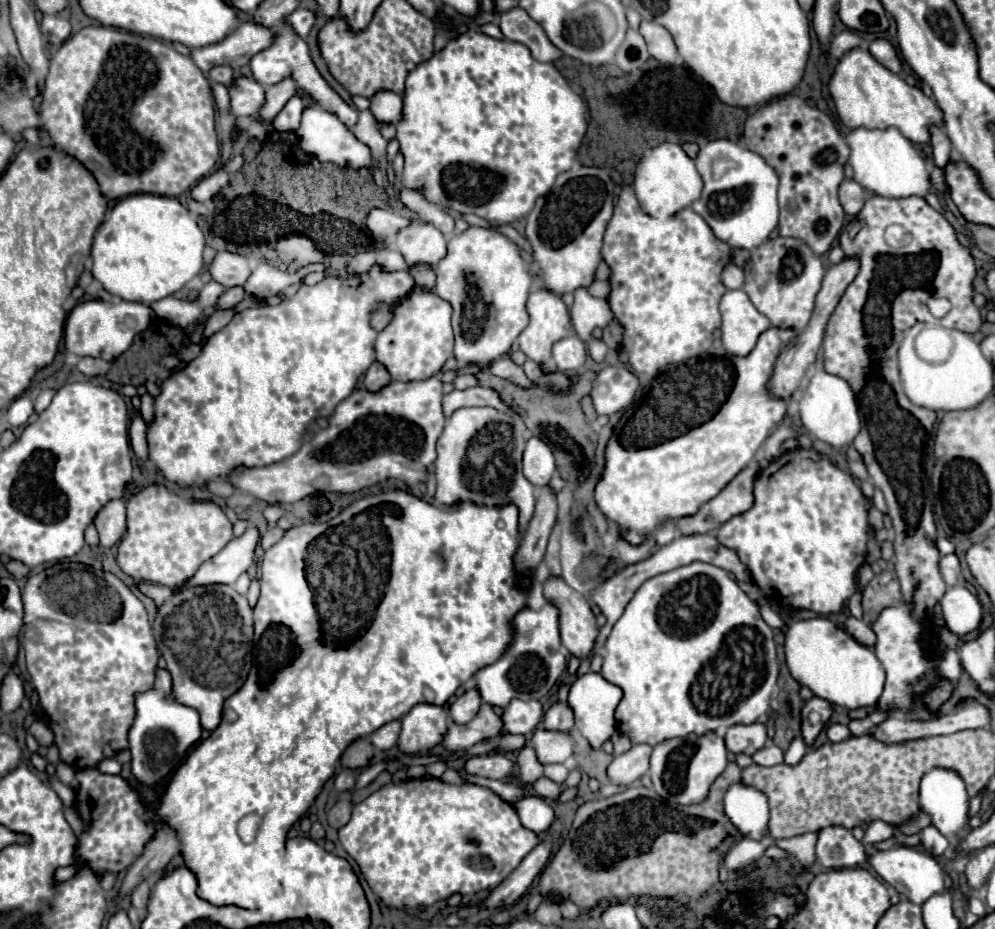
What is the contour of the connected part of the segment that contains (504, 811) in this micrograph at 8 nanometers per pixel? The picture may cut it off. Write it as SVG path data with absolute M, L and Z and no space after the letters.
M420 777L402 783L386 783L362 803L354 805L350 821L338 829L338 841L358 863L368 887L390 909L432 907L454 893L478 893L500 885L518 863L538 845L540 837L522 827L516 809L492 789L462 783L450 785L442 779Z

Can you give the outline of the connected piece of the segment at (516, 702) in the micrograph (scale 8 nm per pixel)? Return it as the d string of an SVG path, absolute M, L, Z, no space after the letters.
M512 699L508 707L502 711L502 735L512 733L512 735L526 735L536 729L538 721L542 717L542 705L536 699L522 701L522 699Z

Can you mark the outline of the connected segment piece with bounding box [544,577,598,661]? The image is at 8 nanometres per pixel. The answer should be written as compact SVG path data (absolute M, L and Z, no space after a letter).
M554 577L544 583L544 595L560 609L560 637L564 647L580 661L590 657L596 645L598 625L586 597Z

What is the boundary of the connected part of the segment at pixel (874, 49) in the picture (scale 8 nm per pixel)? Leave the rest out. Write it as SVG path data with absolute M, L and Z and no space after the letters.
M876 39L876 41L868 47L868 51L874 55L876 61L880 61L880 63L882 63L884 67L888 67L890 71L894 71L894 73L900 73L900 71L902 71L902 61L900 61L900 57L896 55L894 47L892 47L886 39Z

